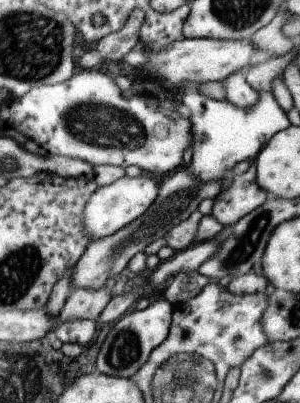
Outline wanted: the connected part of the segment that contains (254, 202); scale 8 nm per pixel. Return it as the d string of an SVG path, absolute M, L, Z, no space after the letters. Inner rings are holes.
M255 162L250 165L243 174L233 175L233 182L214 198L210 216L225 227L237 224L240 218L261 206L269 197L257 184Z

